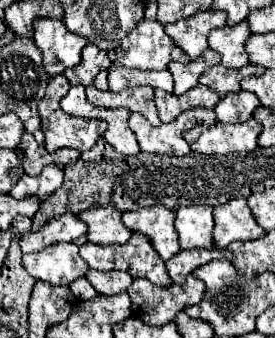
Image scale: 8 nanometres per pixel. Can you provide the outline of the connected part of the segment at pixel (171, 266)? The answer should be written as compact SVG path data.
M194 248L194 250L180 250L176 256L172 256L168 262L166 262L166 268L168 268L168 274L170 278L176 282L176 284L184 284L186 282L186 276L210 262L210 260L230 260L232 262L232 254L230 250L218 250L218 248L212 248L212 250L206 250L206 248Z

